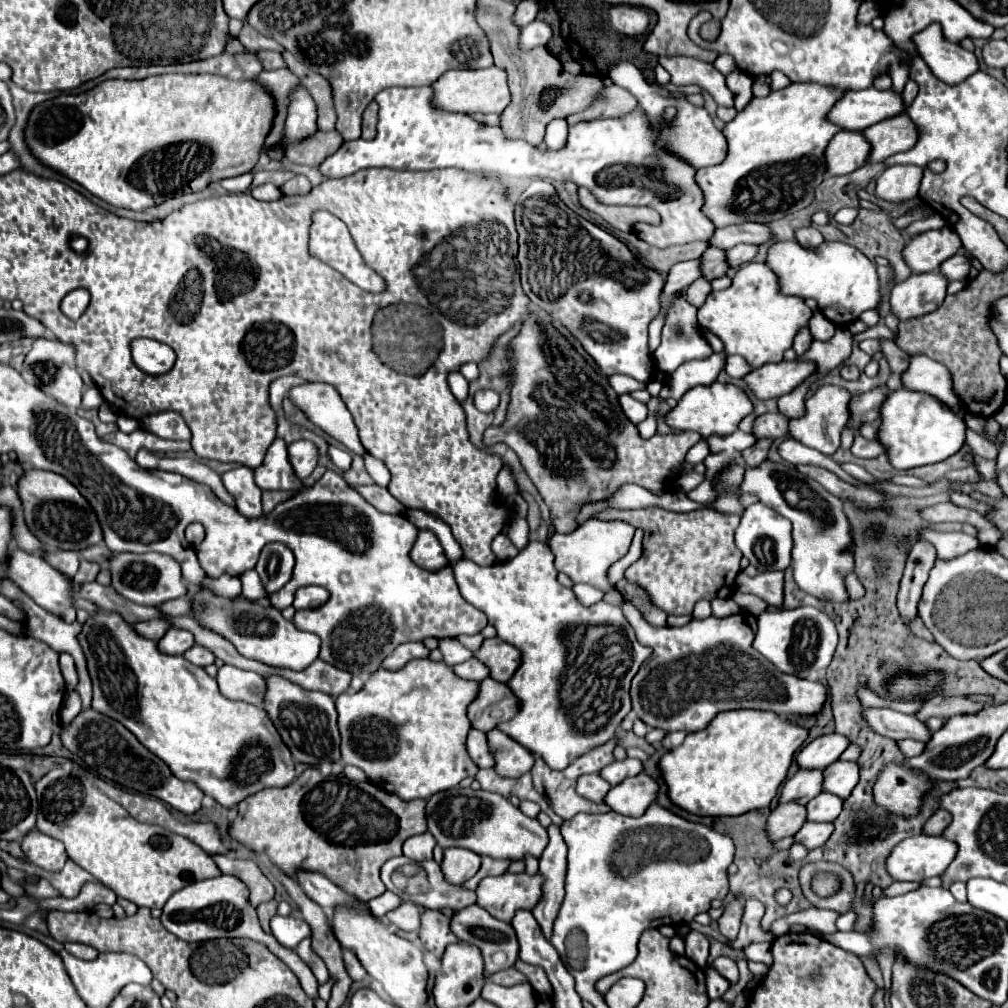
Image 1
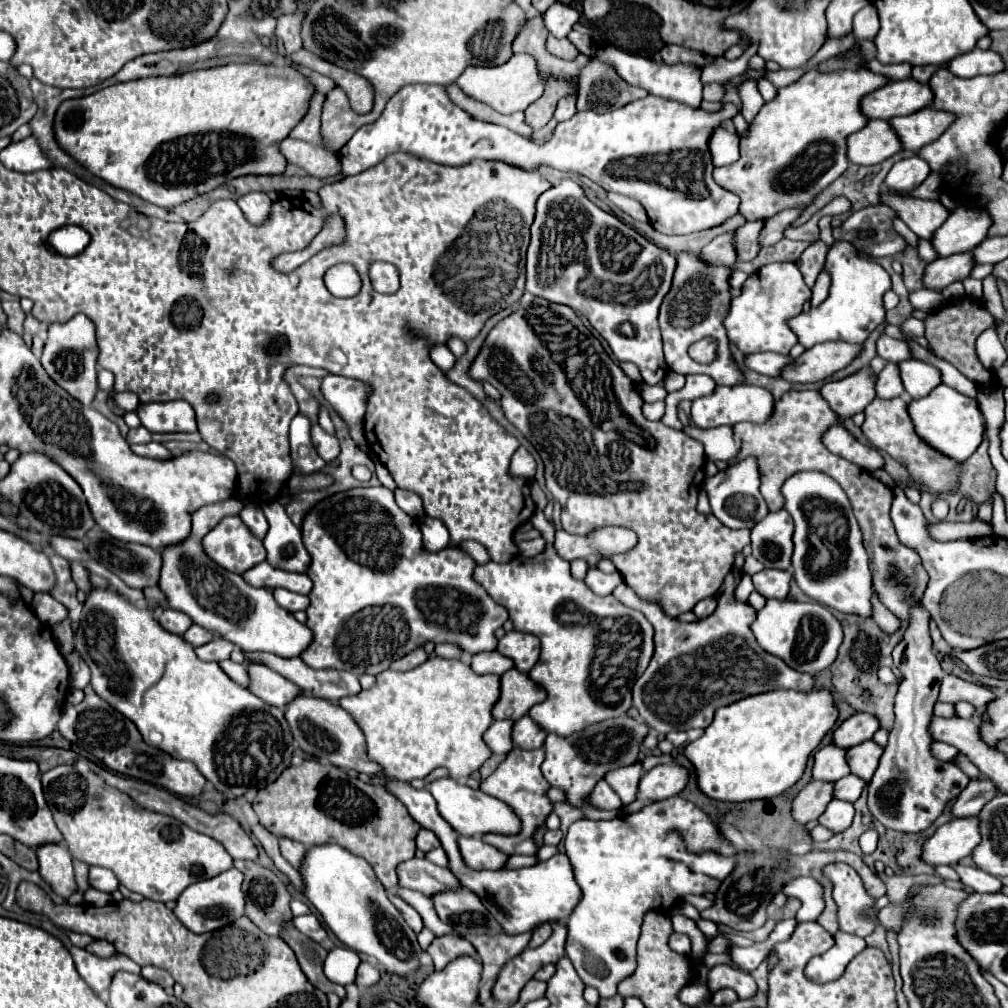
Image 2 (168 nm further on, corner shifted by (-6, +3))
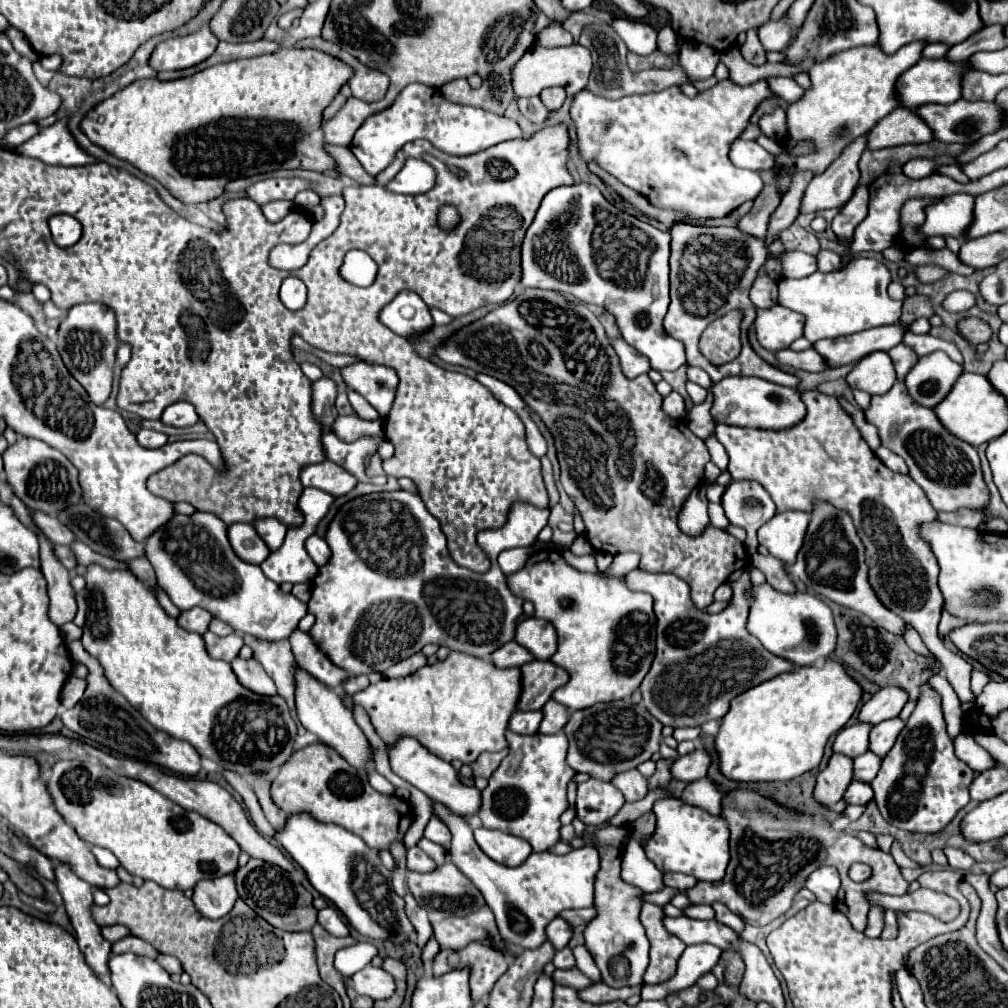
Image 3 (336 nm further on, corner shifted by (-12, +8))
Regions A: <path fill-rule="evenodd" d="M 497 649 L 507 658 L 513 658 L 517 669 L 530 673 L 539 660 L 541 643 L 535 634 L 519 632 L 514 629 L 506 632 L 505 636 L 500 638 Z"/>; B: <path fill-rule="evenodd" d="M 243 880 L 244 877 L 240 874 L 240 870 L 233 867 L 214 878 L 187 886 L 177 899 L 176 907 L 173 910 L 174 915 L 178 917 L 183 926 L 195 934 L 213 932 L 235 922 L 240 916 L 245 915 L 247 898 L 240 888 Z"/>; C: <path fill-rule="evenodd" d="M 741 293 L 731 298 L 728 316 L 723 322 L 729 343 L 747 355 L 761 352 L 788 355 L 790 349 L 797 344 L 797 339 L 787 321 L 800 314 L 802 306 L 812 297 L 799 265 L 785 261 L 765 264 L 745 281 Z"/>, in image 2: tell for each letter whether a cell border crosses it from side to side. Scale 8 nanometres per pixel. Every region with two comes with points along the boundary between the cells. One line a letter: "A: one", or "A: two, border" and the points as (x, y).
A: one
B: one
C: one

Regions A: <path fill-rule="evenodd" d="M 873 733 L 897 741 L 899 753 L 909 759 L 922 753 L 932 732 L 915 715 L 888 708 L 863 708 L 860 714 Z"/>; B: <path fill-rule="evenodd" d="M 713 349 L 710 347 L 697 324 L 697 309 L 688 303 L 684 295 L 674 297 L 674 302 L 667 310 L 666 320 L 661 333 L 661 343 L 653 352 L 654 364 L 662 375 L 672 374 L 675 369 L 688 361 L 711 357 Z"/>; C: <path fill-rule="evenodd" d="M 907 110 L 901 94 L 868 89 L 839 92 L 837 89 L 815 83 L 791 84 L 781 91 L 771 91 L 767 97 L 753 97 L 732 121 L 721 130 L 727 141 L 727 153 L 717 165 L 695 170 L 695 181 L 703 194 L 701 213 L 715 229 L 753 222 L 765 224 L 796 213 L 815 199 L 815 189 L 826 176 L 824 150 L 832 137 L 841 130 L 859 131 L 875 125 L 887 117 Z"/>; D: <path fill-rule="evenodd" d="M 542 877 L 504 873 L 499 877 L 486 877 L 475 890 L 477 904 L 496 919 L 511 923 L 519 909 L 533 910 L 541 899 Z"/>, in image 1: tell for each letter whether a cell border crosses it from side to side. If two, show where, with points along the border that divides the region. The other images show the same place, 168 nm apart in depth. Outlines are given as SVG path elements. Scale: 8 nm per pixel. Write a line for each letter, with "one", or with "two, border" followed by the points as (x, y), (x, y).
A: two, border (897, 741), (908, 737), (920, 740), (924, 744)
B: one
C: two, border (843, 92), (825, 115), (828, 120), (841, 129)
D: one

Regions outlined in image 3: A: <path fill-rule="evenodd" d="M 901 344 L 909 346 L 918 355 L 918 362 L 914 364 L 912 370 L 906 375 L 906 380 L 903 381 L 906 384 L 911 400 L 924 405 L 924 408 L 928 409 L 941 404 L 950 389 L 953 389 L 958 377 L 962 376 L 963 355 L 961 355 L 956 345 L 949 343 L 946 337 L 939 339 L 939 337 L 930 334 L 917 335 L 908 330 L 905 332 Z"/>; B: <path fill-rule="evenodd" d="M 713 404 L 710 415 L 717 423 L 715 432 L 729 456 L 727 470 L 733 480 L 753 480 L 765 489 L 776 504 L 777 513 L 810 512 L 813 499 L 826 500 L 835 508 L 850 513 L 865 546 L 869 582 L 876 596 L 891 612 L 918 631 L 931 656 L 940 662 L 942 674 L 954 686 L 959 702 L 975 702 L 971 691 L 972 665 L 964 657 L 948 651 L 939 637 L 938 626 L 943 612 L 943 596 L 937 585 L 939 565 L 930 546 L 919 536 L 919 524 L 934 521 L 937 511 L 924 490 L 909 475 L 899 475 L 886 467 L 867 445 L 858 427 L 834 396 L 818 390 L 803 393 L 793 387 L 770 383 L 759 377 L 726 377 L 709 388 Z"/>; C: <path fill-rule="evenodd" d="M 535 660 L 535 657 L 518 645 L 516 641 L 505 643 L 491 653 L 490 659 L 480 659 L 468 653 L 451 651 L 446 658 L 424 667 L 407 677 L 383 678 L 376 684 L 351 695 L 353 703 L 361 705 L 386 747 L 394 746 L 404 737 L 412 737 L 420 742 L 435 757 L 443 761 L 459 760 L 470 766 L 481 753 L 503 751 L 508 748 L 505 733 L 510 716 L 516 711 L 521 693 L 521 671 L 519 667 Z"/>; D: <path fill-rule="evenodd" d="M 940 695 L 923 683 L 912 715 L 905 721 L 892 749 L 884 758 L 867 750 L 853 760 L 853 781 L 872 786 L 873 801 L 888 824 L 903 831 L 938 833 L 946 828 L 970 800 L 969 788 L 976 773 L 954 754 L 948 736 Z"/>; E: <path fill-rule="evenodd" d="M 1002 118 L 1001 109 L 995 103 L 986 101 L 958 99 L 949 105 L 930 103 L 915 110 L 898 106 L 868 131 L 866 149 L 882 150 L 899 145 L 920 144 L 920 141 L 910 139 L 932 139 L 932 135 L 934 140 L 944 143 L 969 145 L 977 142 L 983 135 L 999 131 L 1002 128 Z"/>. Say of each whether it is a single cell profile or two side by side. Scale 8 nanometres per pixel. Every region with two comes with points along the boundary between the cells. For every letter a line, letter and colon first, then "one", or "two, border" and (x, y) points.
A: two, border (918, 358), (934, 350), (941, 350), (961, 364)
B: two, border (801, 393), (805, 415), (789, 427), (771, 429), (717, 424)
C: two, border (490, 659), (495, 666), (502, 668), (515, 666), (518, 668)
D: two, border (883, 758), (875, 776), (868, 783)
E: two, border (915, 110), (914, 112), (931, 130), (932, 134)

